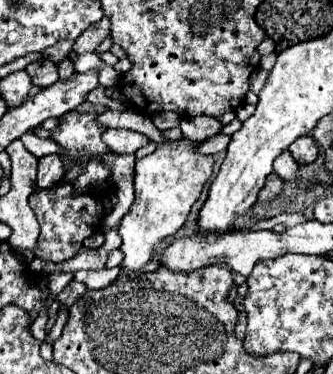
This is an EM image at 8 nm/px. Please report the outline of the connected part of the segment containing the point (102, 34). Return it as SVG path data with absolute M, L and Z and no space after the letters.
M102 17L100 23L94 23L92 27L88 27L88 31L84 31L84 35L80 35L80 39L74 41L72 51L78 53L78 55L80 55L80 53L88 53L88 51L94 53L96 47L108 37L108 27L110 27L108 19Z

